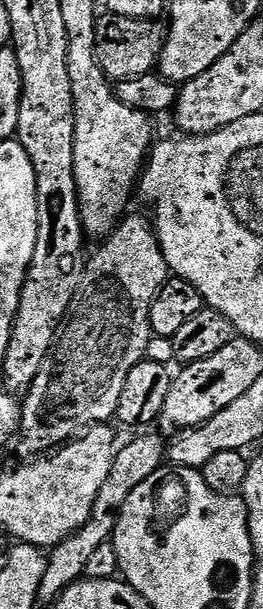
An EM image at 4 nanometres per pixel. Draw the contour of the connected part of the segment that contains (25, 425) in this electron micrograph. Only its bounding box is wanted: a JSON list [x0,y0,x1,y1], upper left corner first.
[17,215,169,458]

